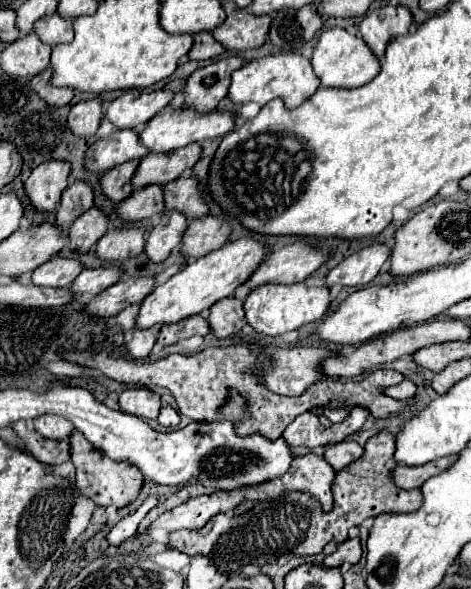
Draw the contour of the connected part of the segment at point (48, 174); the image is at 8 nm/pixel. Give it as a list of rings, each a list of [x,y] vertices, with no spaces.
[[[50,160],[32,170],[24,182],[26,194],[36,210],[52,212],[60,202],[64,188],[68,186],[70,164],[64,160]]]

